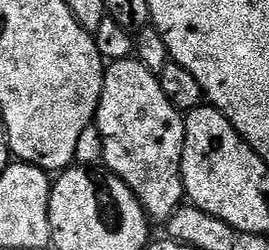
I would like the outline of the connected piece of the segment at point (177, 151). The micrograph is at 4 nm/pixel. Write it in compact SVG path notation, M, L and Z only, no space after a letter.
M135 57L111 63L104 71L102 96L96 109L94 125L102 136L103 165L128 185L153 223L167 223L185 201L182 180L182 148L184 147L184 114L166 100L159 77L148 71Z

